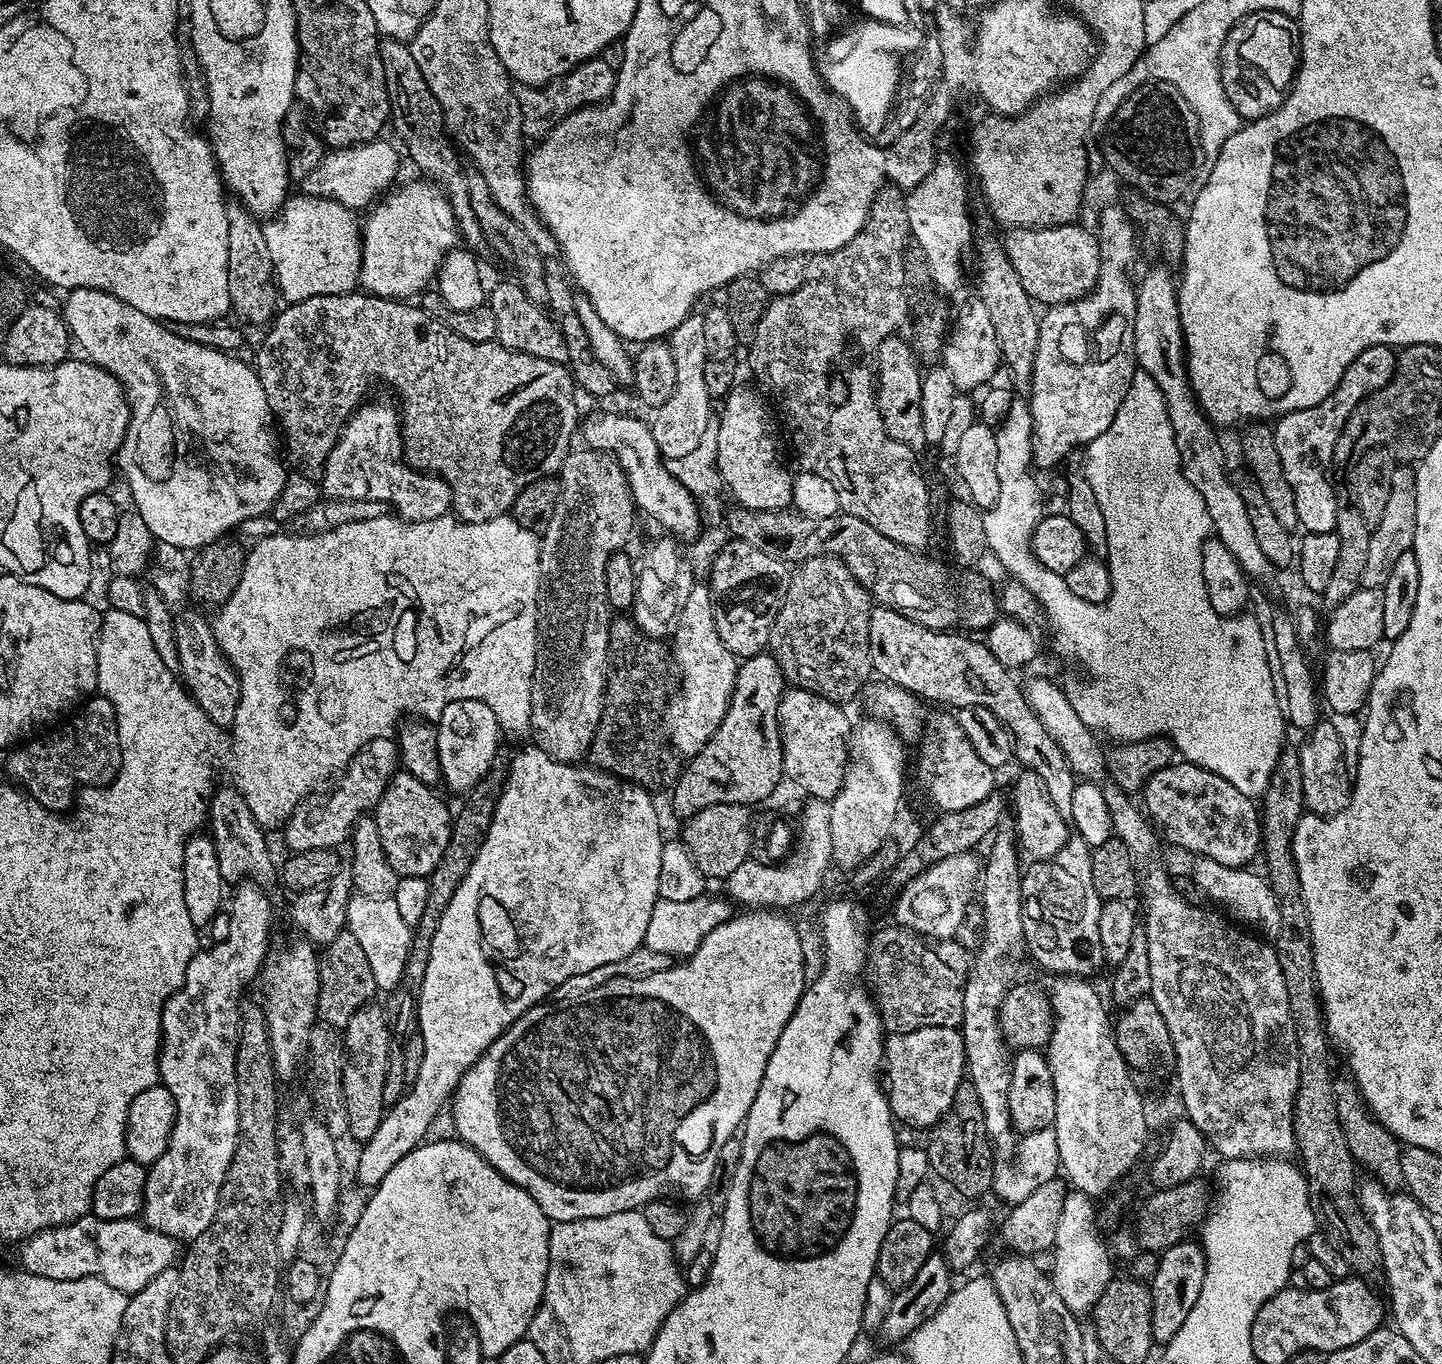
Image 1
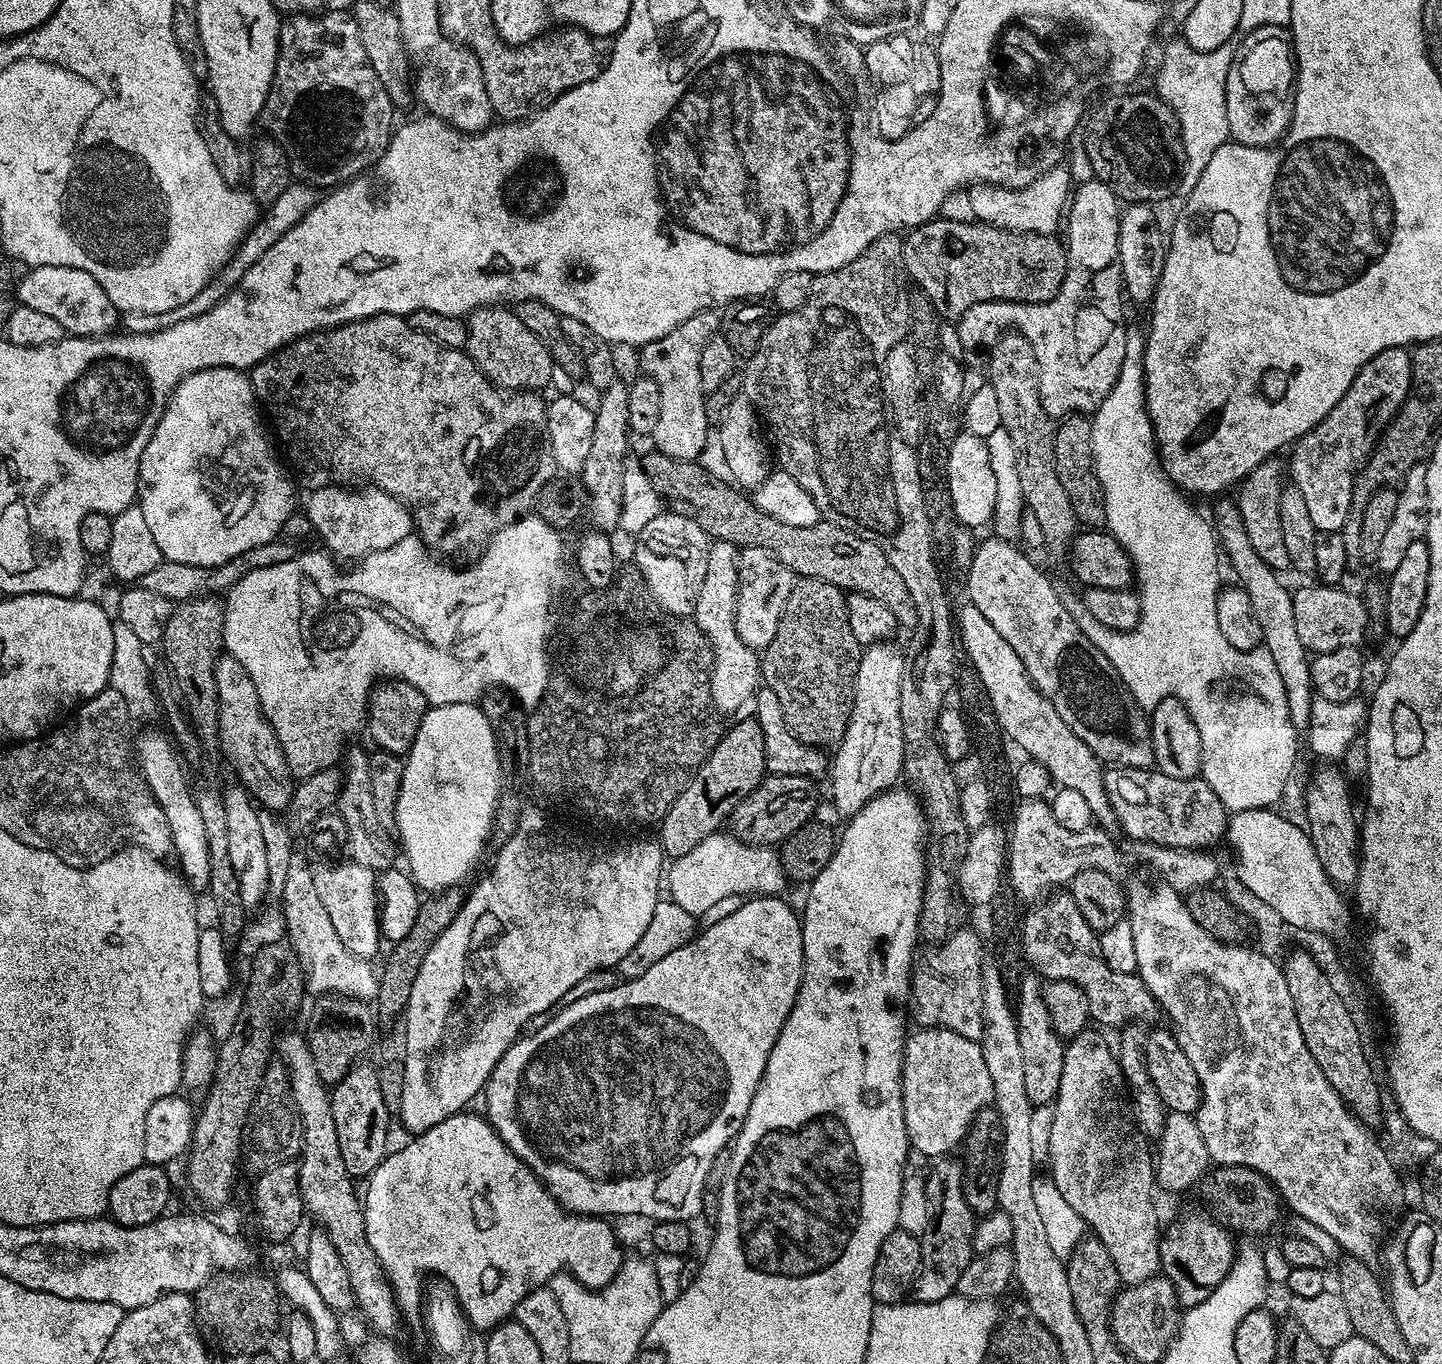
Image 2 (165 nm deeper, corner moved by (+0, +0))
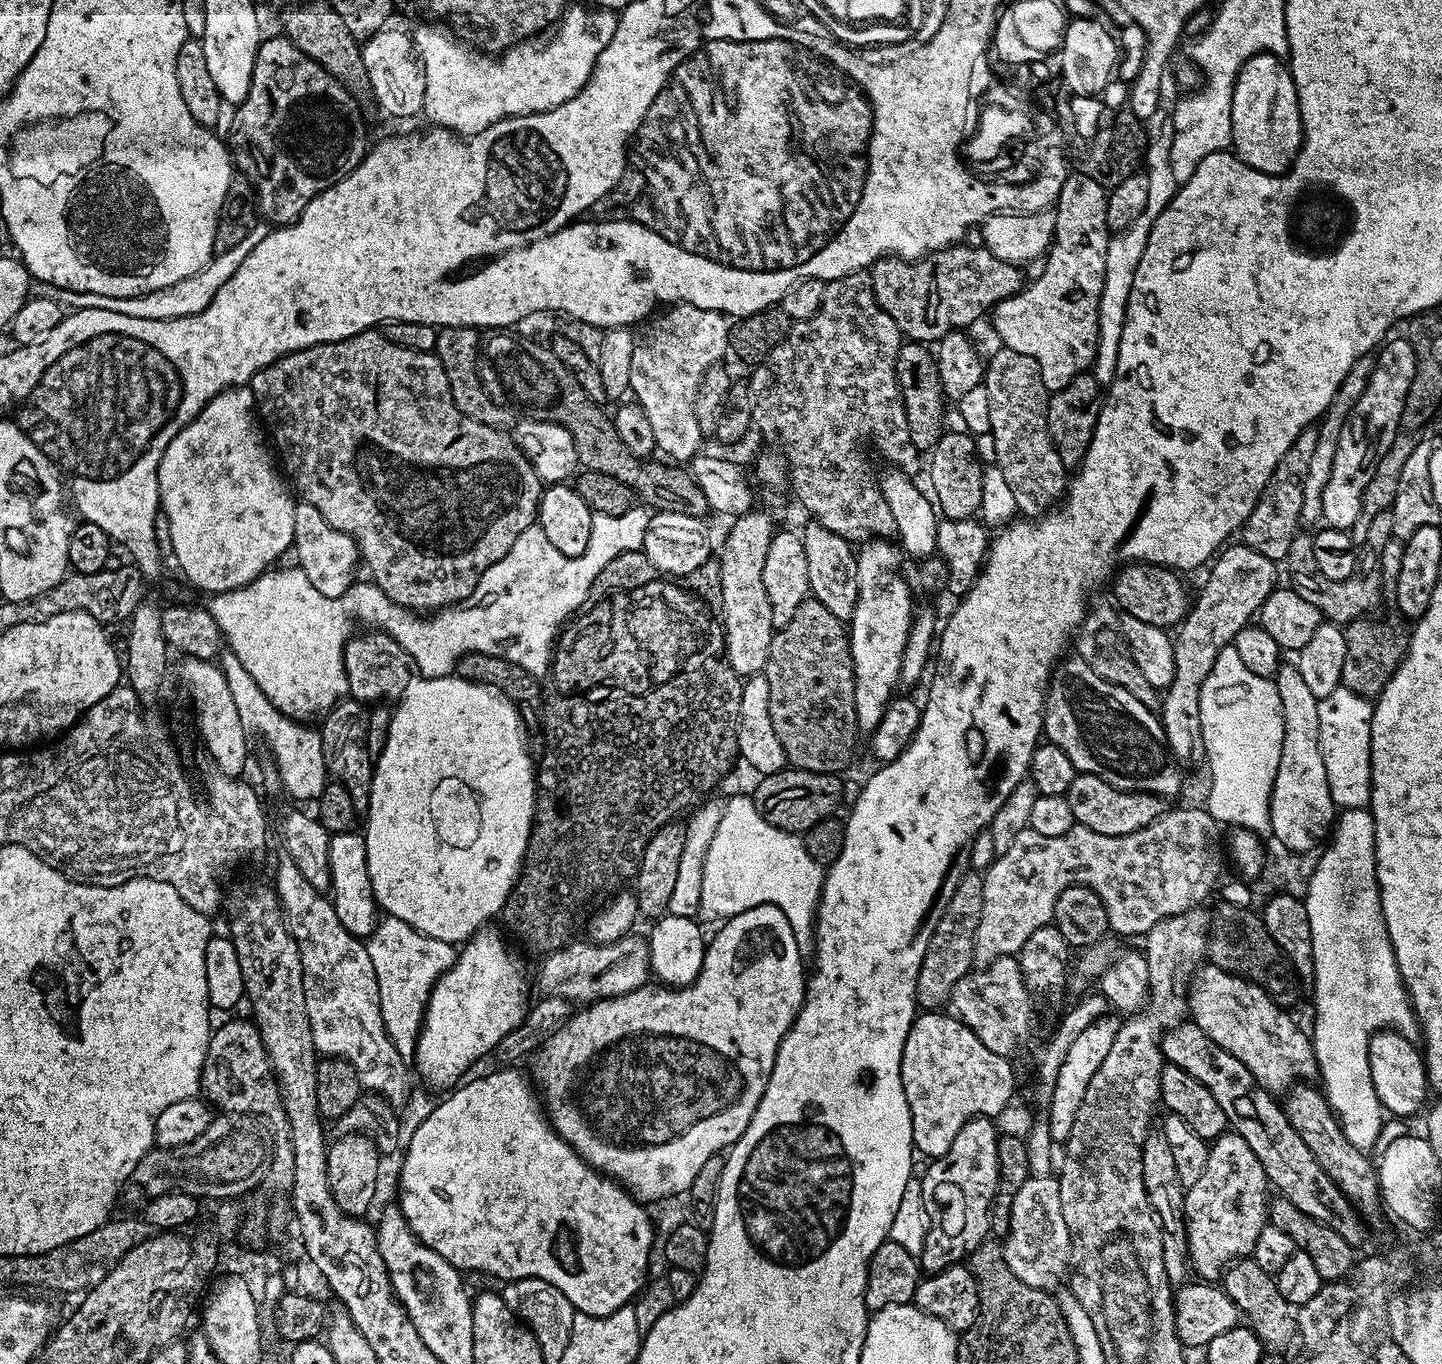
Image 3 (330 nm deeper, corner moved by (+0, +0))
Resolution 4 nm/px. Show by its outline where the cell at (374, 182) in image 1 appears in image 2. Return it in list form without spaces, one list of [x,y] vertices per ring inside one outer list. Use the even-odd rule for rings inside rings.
[[[303,182],[289,184],[286,190],[282,190],[282,194],[278,194],[276,200],[267,205],[265,212],[268,213],[257,224],[255,221],[245,231],[232,259],[216,273],[216,277],[206,287],[198,290],[198,294],[194,294],[194,298],[190,298],[190,302],[178,306],[178,310],[166,310],[166,314],[127,313],[122,320],[123,327],[129,332],[156,332],[160,328],[168,328],[171,324],[178,323],[179,320],[194,318],[210,311],[215,304],[220,303],[239,284],[240,279],[244,276],[244,271],[254,262],[258,262],[258,258],[262,258],[262,254],[266,250],[270,250],[270,246],[274,246],[274,242],[278,242],[278,238],[282,234],[286,234],[286,230],[293,228],[316,205],[317,199],[318,192],[313,185]]]

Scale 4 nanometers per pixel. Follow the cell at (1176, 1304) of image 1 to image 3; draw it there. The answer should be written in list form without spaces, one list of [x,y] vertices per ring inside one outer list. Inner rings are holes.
[[[1228,1130],[1209,1147],[1206,1170],[1184,1193],[1184,1221],[1188,1231],[1188,1259],[1201,1281],[1216,1282],[1229,1264],[1251,1257],[1254,1242],[1269,1223],[1270,1185],[1258,1154],[1246,1146],[1246,1138]]]

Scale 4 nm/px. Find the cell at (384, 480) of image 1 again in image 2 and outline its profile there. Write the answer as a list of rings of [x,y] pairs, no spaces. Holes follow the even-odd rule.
[[[329,486],[327,488],[314,488],[307,493],[308,507],[306,513],[312,523],[312,531],[316,536],[320,535],[324,539],[323,547],[327,549],[333,557],[341,561],[352,560],[359,561],[371,552],[386,550],[398,542],[405,540],[407,536],[413,535],[414,517],[410,511],[409,505],[400,500],[397,496],[392,496],[389,492],[383,492],[382,489],[375,486],[360,488],[357,492],[351,492],[348,486]]]

